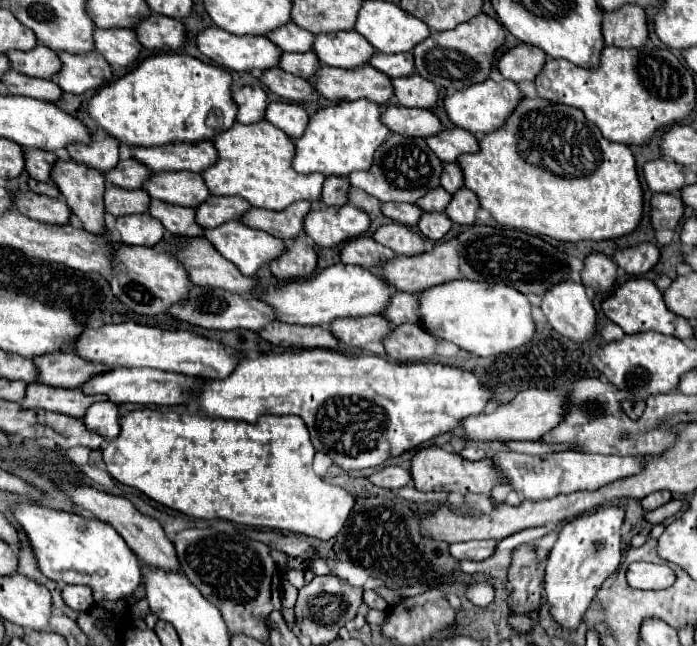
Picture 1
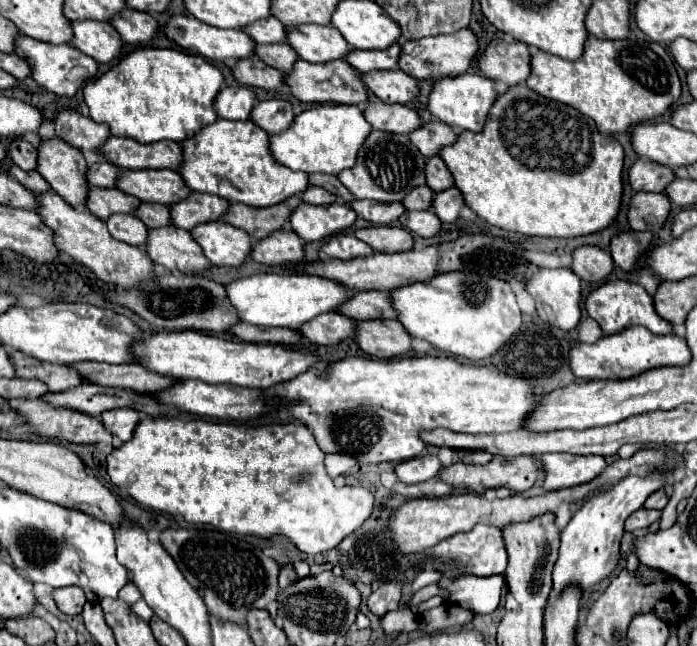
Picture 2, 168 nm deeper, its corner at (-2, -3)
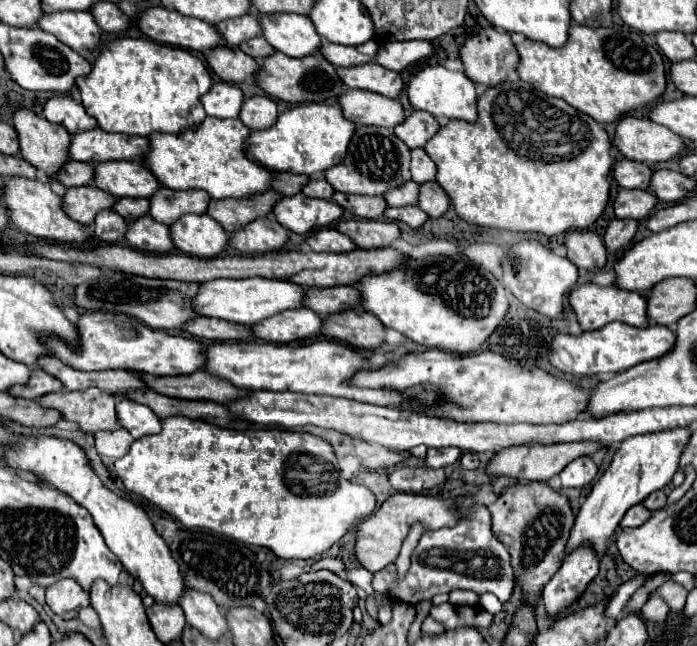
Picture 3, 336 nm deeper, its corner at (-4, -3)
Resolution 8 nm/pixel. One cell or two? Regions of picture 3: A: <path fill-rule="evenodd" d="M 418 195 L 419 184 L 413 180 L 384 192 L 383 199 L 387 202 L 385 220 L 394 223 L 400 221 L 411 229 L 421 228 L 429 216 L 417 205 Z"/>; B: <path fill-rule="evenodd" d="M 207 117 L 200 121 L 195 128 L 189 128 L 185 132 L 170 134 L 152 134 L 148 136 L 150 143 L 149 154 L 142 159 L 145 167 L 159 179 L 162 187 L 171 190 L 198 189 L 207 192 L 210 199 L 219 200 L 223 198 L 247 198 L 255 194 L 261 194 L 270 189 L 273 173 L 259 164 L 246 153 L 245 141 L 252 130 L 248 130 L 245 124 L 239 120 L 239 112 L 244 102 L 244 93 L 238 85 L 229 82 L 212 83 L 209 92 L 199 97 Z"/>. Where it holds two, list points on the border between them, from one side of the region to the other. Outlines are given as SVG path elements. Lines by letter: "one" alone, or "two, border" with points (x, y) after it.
A: two, border (416, 205), (401, 205), (387, 207)
B: two, border (207, 116), (222, 118), (237, 118)

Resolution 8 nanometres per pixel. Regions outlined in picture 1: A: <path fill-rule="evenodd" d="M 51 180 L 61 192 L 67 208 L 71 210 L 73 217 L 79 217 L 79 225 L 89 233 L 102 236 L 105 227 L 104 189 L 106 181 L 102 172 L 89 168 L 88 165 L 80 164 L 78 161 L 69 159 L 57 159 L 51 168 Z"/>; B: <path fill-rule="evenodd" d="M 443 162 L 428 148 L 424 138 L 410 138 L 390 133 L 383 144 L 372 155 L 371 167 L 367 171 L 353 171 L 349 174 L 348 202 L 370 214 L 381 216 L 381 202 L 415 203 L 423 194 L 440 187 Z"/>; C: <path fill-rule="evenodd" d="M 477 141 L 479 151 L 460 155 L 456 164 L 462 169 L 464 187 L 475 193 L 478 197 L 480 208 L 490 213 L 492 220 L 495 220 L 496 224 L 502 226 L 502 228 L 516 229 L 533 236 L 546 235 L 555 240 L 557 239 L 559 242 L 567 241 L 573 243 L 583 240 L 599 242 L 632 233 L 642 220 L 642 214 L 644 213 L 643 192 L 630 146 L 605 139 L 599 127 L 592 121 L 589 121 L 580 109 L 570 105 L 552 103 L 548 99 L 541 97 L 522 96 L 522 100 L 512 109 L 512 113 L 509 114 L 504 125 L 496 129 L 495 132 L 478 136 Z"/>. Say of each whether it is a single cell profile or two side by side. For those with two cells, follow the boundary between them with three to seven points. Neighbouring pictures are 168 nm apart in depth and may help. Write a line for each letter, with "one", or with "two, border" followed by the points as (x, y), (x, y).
A: one
B: two, border (350, 186), (361, 188), (382, 201)
C: one

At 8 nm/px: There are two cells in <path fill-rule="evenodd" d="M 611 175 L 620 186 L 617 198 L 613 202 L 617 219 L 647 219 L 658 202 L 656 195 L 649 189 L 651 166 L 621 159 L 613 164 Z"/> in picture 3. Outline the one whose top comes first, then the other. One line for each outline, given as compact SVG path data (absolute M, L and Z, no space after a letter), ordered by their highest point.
M621 159L613 164L611 175L620 188L648 190L652 168L645 163Z
M619 188L617 198L613 202L617 219L632 219L641 221L651 215L651 211L658 202L656 195L650 189L623 189Z

